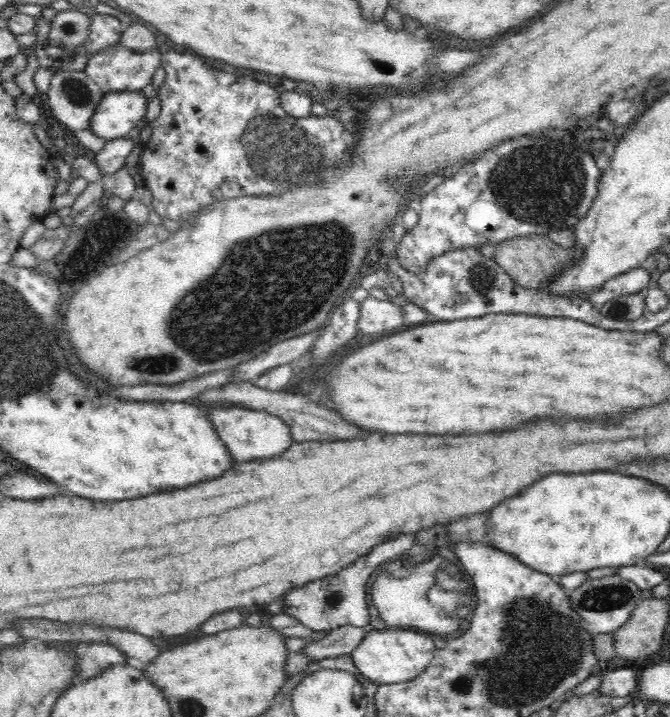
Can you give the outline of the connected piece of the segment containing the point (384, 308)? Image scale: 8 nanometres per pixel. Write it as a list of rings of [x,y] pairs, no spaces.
[[[368,296],[360,303],[358,337],[386,336],[402,328],[404,319],[401,306],[390,300],[379,300]]]

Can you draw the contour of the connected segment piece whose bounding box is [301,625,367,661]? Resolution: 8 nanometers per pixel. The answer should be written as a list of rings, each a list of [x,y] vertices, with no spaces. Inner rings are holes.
[[[341,626],[331,630],[306,643],[301,649],[309,660],[336,658],[342,655],[351,655],[352,651],[364,640],[366,631],[363,627]]]

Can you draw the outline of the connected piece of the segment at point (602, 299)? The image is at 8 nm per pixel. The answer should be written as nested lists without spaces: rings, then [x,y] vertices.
[[[634,268],[624,272],[614,278],[610,278],[598,288],[594,290],[587,298],[596,304],[604,304],[605,302],[616,299],[626,294],[634,294],[640,292],[644,287],[651,286],[650,274],[642,268]]]

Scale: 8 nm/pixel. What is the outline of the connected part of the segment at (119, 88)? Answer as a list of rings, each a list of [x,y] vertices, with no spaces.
[[[118,42],[94,53],[88,60],[84,71],[104,93],[124,92],[124,90],[145,92],[150,90],[151,82],[156,76],[156,70],[162,64],[162,55],[163,51],[157,47],[138,53]]]

